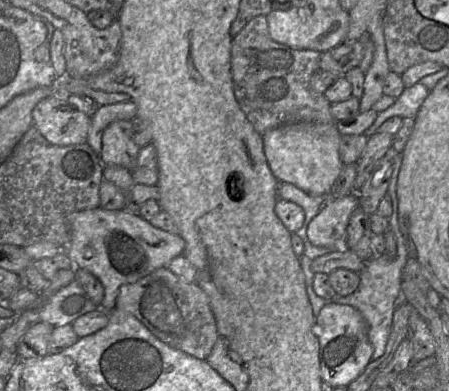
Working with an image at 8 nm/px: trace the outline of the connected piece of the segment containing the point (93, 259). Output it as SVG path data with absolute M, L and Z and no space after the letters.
M100 207L74 212L69 216L71 239L67 246L62 246L77 269L84 269L93 274L104 287L104 298L100 307L113 310L120 288L125 284L135 283L153 271L167 267L172 259L182 255L185 241L179 234L172 234L154 227L137 213L122 210L104 210Z

